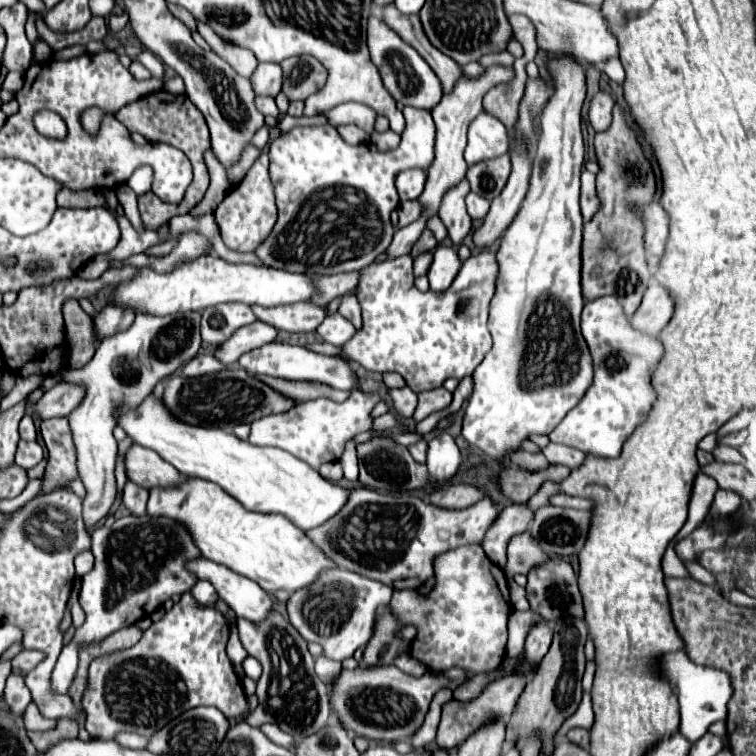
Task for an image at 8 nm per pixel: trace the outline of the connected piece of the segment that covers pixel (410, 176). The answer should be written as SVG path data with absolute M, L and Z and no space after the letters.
M405 170L397 176L397 192L401 202L405 200L415 200L421 196L423 186L425 186L427 172L425 170Z

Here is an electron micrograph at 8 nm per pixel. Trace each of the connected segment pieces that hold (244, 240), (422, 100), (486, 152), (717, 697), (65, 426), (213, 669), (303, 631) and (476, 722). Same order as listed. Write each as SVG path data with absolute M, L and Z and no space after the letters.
M261 150L261 156L249 168L245 178L227 192L227 196L223 198L223 202L215 210L215 220L217 220L219 228L221 228L223 242L231 250L253 252L267 238L267 232L271 232L271 228L275 226L275 220L277 220L273 182L269 178L267 150Z
M379 16L369 18L367 44L369 44L369 52L371 52L371 62L381 72L385 88L397 102L401 102L403 106L427 108L427 110L431 110L431 108L435 108L435 104L439 104L443 92L441 92L441 84L439 84L439 78L435 76L435 72L419 56L419 52L415 48L411 48L407 42L403 42L401 36L397 32L393 32Z
M481 112L471 124L469 124L469 134L467 134L467 148L465 148L465 162L477 164L481 160L489 160L489 158L497 158L501 154L507 152L507 130L505 126Z
M675 652L667 654L661 660L661 674L675 684L679 692L679 704L681 704L681 726L679 732L687 736L687 740L697 742L703 734L707 734L707 728L717 722L727 718L727 702L731 698L731 682L729 676L723 670L717 668L707 668L707 666L697 666L689 660L685 652Z
M51 418L41 422L41 436L47 446L45 486L41 492L63 488L77 478L77 454L67 418Z
M187 592L181 600L159 620L153 622L143 638L127 650L117 650L113 654L101 656L89 666L89 688L83 694L85 714L89 710L89 720L85 722L85 730L93 738L113 740L121 732L137 732L147 738L153 736L159 728L169 722L169 716L179 716L183 710L191 710L195 706L215 706L227 718L237 718L249 710L247 696L243 686L233 670L231 660L225 654L225 646L229 640L229 626L221 612L213 608L199 608L201 604Z
M333 568L323 572L323 576L315 580L315 584L293 592L293 596L287 600L289 622L307 642L321 644L327 658L343 660L353 656L357 648L367 646L371 628L375 628L375 616L379 614L379 608L383 608L383 604L391 602L391 594L393 588L387 588L385 584L357 576L349 570Z
M503 676L495 682L491 682L487 686L487 690L471 700L471 702L457 702L457 700L449 700L447 704L443 704L443 712L441 712L441 724L439 724L439 730L437 730L437 744L439 748L453 748L453 746L459 746L467 736L471 736L479 726L483 726L489 718L493 716L499 716L499 718L509 718L511 712L515 712L515 704L525 688L527 680L523 680L523 676Z

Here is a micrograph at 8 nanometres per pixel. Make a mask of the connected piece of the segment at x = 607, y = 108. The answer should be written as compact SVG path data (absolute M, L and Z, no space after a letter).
M607 92L595 94L595 98L591 100L591 108L589 108L589 120L595 132L603 132L611 126L613 106L615 106L615 100Z

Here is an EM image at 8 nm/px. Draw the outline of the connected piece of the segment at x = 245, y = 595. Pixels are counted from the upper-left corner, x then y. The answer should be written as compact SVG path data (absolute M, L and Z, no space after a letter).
M195 558L187 562L187 570L197 576L197 580L207 580L215 586L219 598L229 604L229 608L239 616L247 618L251 622L263 620L271 606L273 600L259 584L253 580L247 580L229 568L223 568L221 564L215 564L205 558Z

